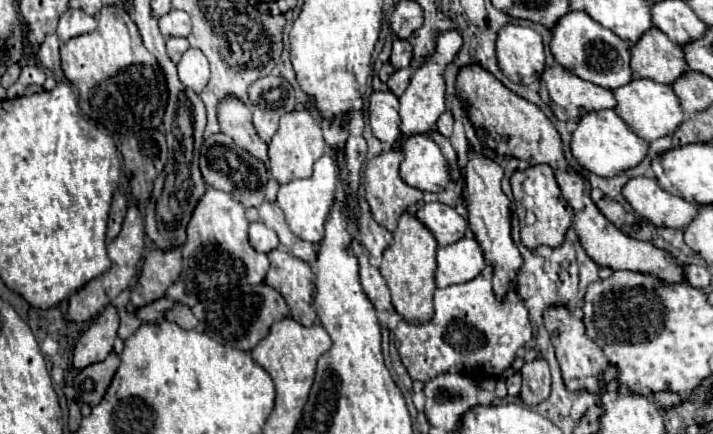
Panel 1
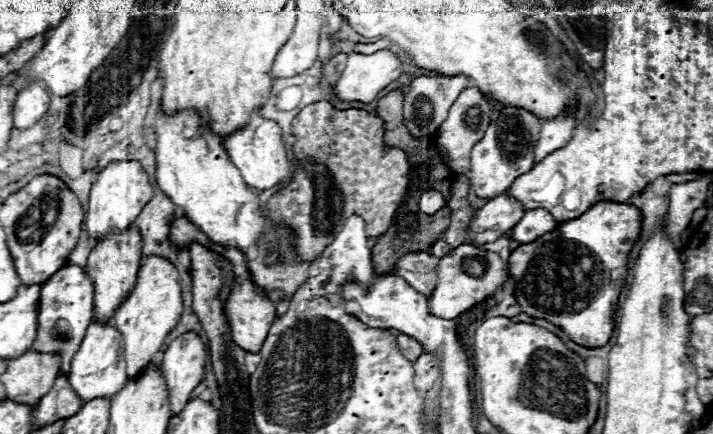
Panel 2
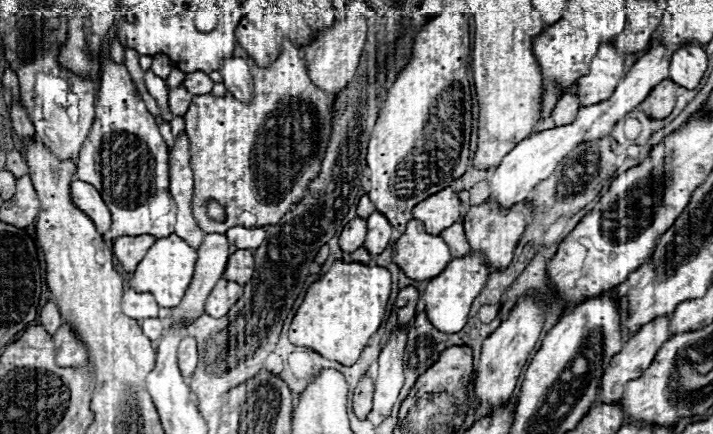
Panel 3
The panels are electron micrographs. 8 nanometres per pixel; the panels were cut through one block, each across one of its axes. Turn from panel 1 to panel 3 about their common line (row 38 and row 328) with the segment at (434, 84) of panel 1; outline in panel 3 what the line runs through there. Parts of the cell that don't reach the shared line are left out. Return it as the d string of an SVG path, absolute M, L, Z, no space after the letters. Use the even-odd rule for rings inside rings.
M472 252L466 258L454 258L446 266L446 270L442 274L438 274L436 278L430 280L430 284L426 286L426 290L422 294L424 304L426 304L426 316L428 316L428 320L440 332L446 332L446 334L460 332L466 326L470 306L472 306L474 298L480 294L480 290L482 290L482 286L484 286L484 282L486 282L486 278L488 278L490 272L492 272L492 268L476 252Z

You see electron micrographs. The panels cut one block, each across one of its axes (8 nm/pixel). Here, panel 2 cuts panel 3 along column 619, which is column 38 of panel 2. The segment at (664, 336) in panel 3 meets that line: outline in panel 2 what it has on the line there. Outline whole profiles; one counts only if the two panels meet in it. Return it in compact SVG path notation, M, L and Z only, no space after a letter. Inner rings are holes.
M34 350L10 360L6 372L2 374L6 398L18 404L38 404L38 400L52 388L52 382L58 376L58 364L58 356Z

